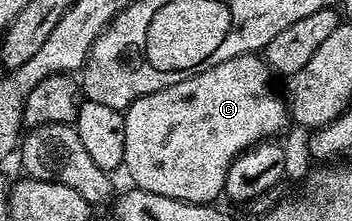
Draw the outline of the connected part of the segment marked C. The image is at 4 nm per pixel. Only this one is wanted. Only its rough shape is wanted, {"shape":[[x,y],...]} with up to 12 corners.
{"shape":[[257,53],[124,113],[135,187],[213,203],[288,106]]}

